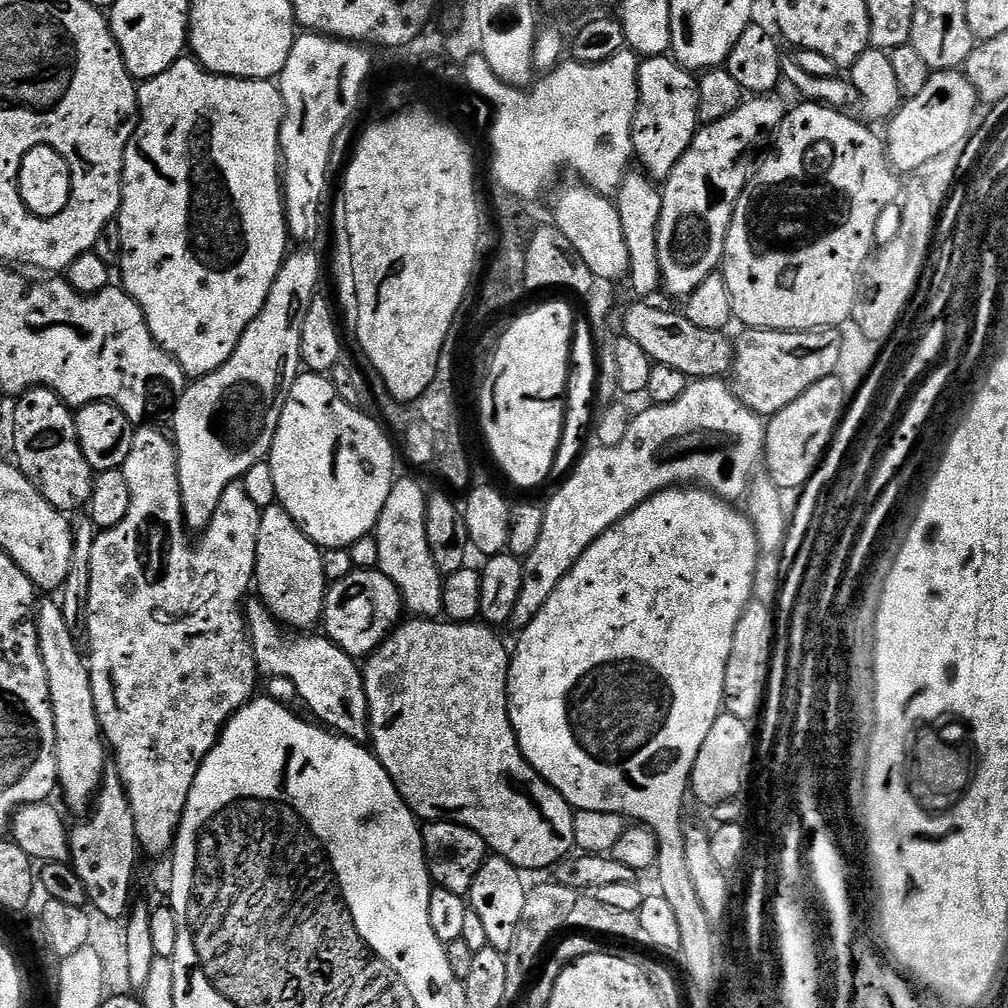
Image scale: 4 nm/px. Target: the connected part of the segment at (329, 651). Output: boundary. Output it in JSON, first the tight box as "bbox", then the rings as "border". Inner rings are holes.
{"bbox":[243,599,370,741],"border":[[[252,599],[247,601],[243,614],[259,675],[296,680],[297,694],[304,699],[305,706],[317,716],[313,717],[321,725],[347,740],[367,741],[370,736],[368,699],[361,665],[323,634],[286,634],[272,611],[259,599]]]}

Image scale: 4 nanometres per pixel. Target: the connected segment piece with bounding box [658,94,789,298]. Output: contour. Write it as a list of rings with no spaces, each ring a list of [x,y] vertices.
[[[776,94],[753,95],[726,114],[726,118],[703,125],[690,142],[686,154],[682,154],[672,173],[663,181],[662,214],[658,222],[658,266],[665,293],[668,291],[672,296],[686,298],[721,267],[734,206],[748,185],[748,177],[752,175],[758,157],[769,147],[776,129],[788,115],[789,105],[783,104],[778,97]]]

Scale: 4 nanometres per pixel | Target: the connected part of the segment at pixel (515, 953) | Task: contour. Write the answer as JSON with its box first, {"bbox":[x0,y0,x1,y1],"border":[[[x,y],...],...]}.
{"bbox":[506,882,578,1002],"border":[[[549,882],[536,884],[528,888],[526,906],[522,910],[522,918],[518,926],[518,934],[514,934],[514,946],[506,954],[506,1001],[514,1002],[520,996],[540,951],[548,944],[548,939],[561,927],[567,925],[570,914],[574,911],[574,902],[578,899],[577,889]]]}

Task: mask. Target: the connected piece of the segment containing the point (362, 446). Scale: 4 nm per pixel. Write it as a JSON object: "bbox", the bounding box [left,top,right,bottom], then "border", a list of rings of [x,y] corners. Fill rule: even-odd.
{"bbox":[266,371,398,570],"border":[[[301,371],[284,400],[282,418],[278,422],[278,430],[274,434],[266,463],[270,470],[274,470],[274,490],[280,507],[286,510],[286,514],[290,514],[290,518],[294,518],[306,538],[313,540],[322,550],[350,549],[352,563],[357,569],[372,570],[380,563],[378,542],[373,533],[398,473],[396,452],[392,449],[387,434],[380,429],[380,424],[374,417],[367,416],[360,410],[357,405],[347,404],[340,397],[327,375]]]}

